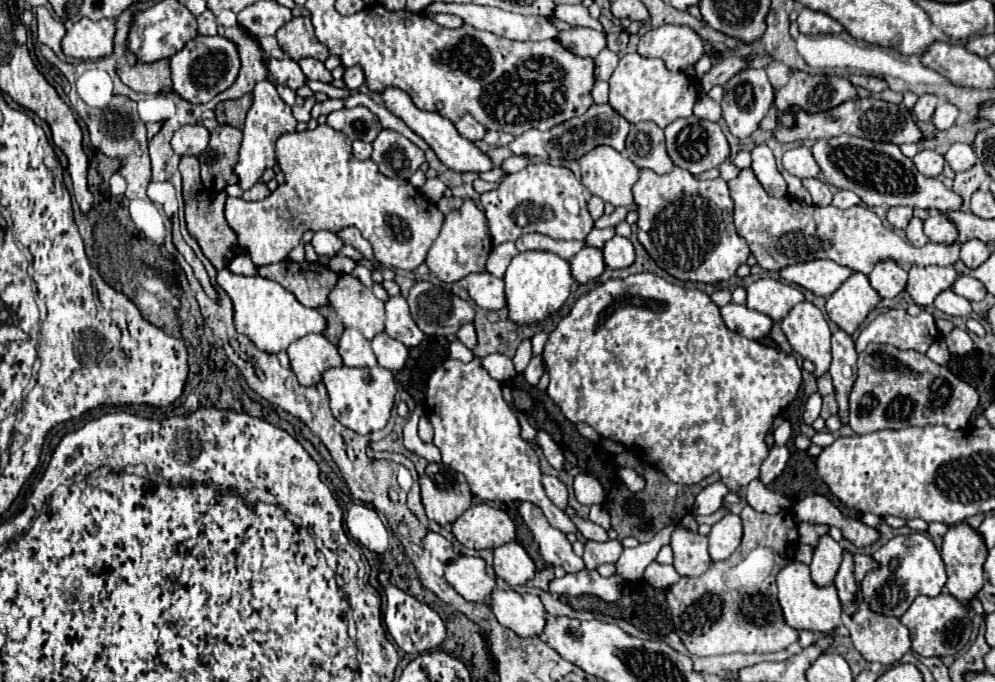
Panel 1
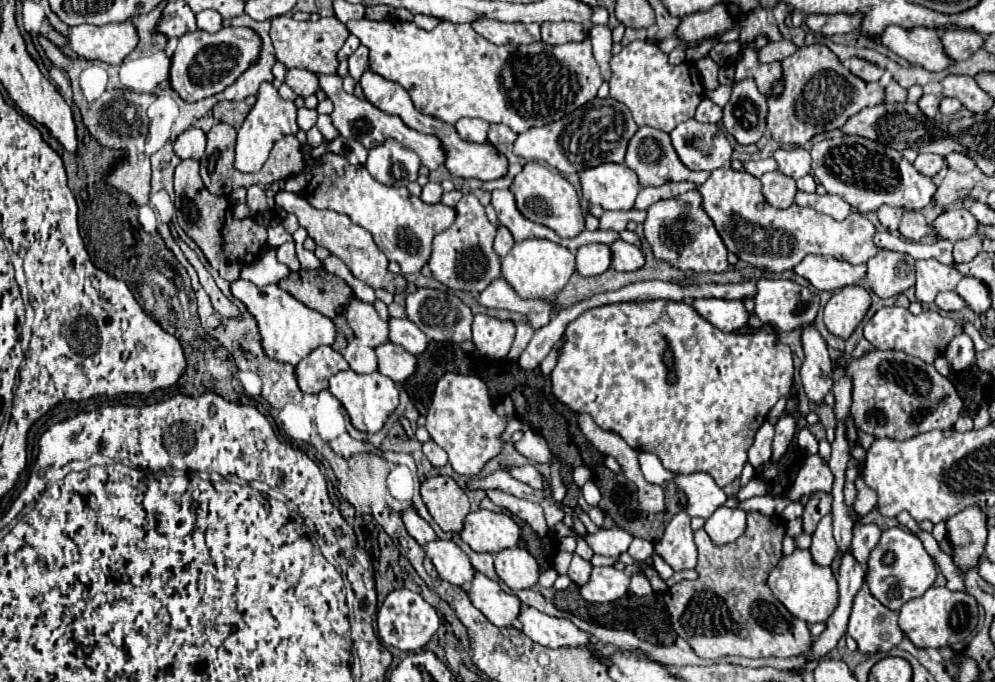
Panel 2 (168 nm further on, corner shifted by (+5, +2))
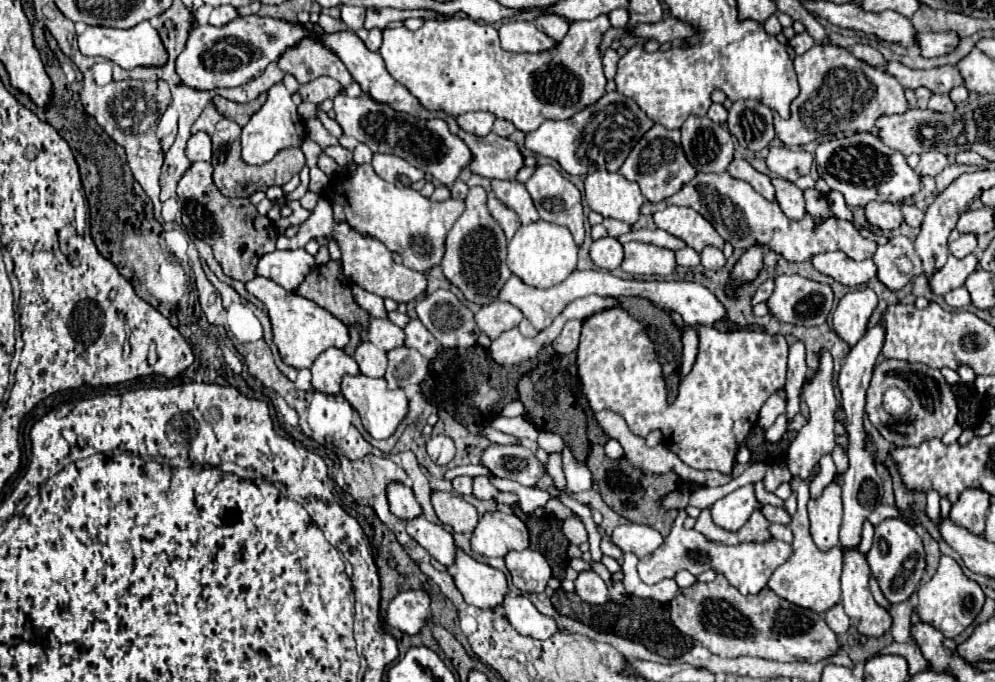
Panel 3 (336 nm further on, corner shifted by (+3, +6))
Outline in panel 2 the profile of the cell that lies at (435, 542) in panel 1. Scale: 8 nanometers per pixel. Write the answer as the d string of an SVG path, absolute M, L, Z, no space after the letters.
M414 509L404 511L404 525L406 525L406 529L408 529L408 535L414 537L420 545L426 545L426 543L438 539L436 533L432 531L432 527L430 527Z

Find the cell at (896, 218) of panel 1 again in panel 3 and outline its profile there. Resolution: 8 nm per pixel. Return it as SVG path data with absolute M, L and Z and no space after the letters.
M870 201L864 209L866 209L866 221L872 227L878 227L882 231L896 231L900 227L900 223L904 221L898 203Z

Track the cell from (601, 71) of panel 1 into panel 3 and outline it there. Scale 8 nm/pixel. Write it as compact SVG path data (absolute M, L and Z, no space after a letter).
M608 49L606 53L604 53L604 57L602 57L602 63L604 63L604 75L606 75L606 79L614 79L614 75L616 75L616 65L618 65L618 53L616 51L612 51L612 49Z

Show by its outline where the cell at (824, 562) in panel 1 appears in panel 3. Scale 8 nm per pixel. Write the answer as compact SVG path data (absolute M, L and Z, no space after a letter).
M832 481L826 485L822 495L818 499L808 501L808 513L810 513L810 533L814 543L820 549L836 547L840 543L838 531L842 523L842 497L840 497L842 487Z

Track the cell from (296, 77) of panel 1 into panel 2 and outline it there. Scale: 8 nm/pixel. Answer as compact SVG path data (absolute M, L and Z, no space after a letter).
M288 69L286 71L286 79L284 79L296 95L300 97L308 97L314 95L320 87L318 87L318 77L306 69Z

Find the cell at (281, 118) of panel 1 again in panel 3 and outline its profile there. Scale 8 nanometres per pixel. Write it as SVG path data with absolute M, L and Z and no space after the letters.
M284 83L274 85L268 91L268 99L258 113L252 115L248 125L242 127L242 159L250 165L264 165L274 159L274 155L288 147L300 147L306 139L304 119L298 115L296 105L284 87Z

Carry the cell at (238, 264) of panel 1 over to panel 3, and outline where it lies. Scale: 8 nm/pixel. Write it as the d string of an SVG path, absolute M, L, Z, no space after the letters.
M306 249L272 251L260 259L256 271L258 275L282 285L286 291L296 291L314 265L316 261L310 253L306 253Z

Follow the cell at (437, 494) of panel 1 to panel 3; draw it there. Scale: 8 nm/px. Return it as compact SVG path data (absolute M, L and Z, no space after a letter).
M436 491L432 493L432 505L434 505L438 519L444 525L450 525L456 533L470 535L478 525L480 515L474 509L474 505L470 505L464 497L458 497L454 493Z

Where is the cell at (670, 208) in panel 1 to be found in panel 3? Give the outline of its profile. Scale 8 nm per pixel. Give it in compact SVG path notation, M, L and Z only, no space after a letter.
M668 205L664 211L654 213L654 223L658 229L664 229L670 235L686 241L686 245L696 249L698 253L706 245L714 245L718 249L722 249L724 245L724 239L718 235L718 231L690 207Z

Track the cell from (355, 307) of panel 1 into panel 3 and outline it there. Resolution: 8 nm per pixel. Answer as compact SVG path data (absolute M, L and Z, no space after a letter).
M372 317L370 327L368 327L368 337L382 351L390 351L390 349L396 349L396 347L404 345L406 333L400 327L396 327L390 319Z

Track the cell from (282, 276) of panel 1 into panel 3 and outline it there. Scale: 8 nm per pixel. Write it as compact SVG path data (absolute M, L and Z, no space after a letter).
M330 260L310 271L296 293L328 309L344 325L354 325L358 321L362 327L368 327L370 323L370 315L360 309L352 297L350 280L344 278L341 260Z

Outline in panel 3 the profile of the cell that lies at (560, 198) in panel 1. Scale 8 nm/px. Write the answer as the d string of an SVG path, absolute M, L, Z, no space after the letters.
M540 165L540 167L536 167L536 173L526 181L526 189L534 199L540 219L568 227L574 241L578 245L582 245L582 241L584 241L584 211L582 211L582 195L578 191L578 187L574 183L570 183L566 177L562 177L560 171L556 171L552 165Z

